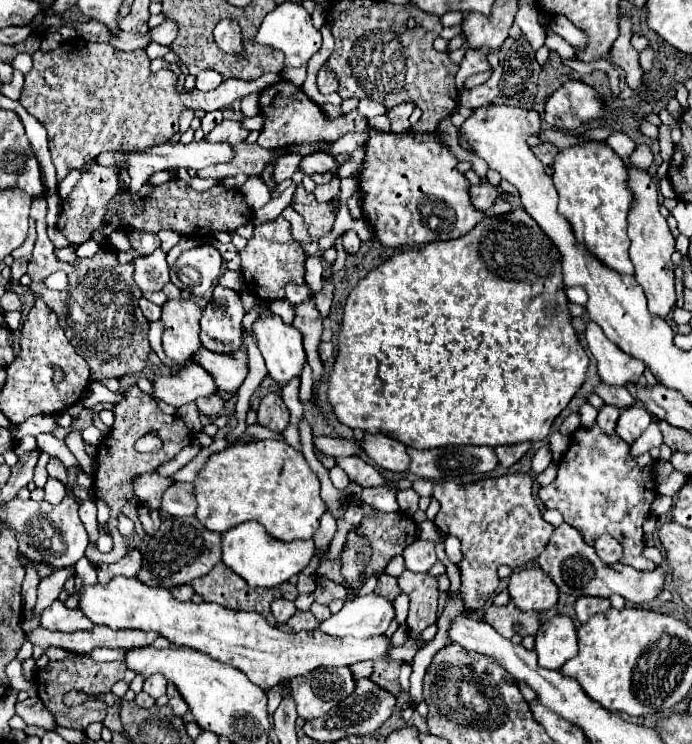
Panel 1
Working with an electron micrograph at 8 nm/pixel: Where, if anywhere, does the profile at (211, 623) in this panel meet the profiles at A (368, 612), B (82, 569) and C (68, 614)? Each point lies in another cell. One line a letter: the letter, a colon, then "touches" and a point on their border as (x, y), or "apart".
A: touches (348, 635)
B: touches (90, 585)
C: touches (87, 615)

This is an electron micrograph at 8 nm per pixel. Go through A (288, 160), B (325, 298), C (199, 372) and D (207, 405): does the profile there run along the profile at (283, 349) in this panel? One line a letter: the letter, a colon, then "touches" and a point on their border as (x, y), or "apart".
A: apart
B: apart
C: apart
D: apart

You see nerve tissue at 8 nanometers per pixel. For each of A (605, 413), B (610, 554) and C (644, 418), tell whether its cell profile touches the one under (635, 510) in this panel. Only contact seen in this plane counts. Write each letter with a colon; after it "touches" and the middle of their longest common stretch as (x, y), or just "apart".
A: touches (603, 430)
B: touches (613, 538)
C: touches (623, 439)

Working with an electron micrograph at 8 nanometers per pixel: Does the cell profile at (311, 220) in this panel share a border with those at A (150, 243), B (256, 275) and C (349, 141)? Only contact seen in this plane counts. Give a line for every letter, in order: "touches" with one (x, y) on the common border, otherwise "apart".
A: apart
B: touches (303, 250)
C: apart

